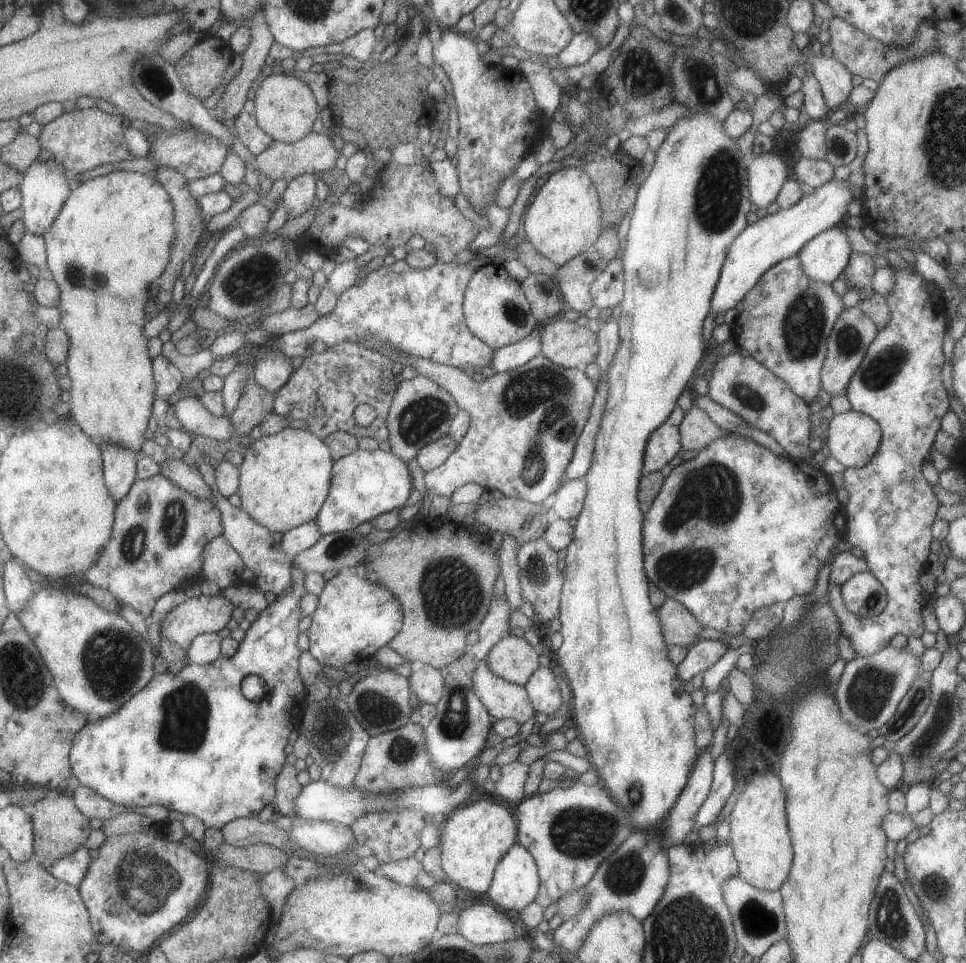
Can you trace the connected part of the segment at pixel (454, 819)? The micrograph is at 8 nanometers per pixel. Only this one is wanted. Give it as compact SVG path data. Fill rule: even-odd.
M480 799L468 806L456 807L451 818L445 820L441 827L441 863L446 876L474 899L485 899L492 884L496 865L517 842L518 826L514 815L506 806L492 800Z

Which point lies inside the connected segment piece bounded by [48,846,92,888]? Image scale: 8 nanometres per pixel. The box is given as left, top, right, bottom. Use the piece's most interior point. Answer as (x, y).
(72, 868)

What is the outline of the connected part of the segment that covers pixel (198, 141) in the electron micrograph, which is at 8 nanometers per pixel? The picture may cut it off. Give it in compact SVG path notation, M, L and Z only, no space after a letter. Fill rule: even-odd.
M189 126L188 129L181 129L180 133L152 129L149 137L150 153L148 157L156 165L178 169L178 172L181 172L189 181L203 179L220 172L220 168L230 152L220 140L199 129L192 128L192 126Z

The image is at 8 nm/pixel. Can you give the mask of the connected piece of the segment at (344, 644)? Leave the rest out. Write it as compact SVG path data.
M344 569L326 581L319 594L318 607L307 630L309 651L321 665L337 669L344 669L352 661L364 664L400 632L402 625L400 603L387 588L360 578L355 570Z

